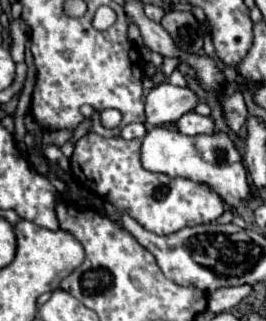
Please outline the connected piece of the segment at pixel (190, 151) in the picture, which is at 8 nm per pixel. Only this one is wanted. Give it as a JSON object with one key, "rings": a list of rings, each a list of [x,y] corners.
{"rings":[[[157,126],[147,132],[141,144],[141,164],[149,172],[159,172],[167,176],[179,176],[193,182],[209,184],[229,206],[241,206],[249,198],[247,170],[241,162],[241,154],[235,150],[231,138],[223,132],[211,136],[185,136],[181,132],[171,132],[165,126]]]}

